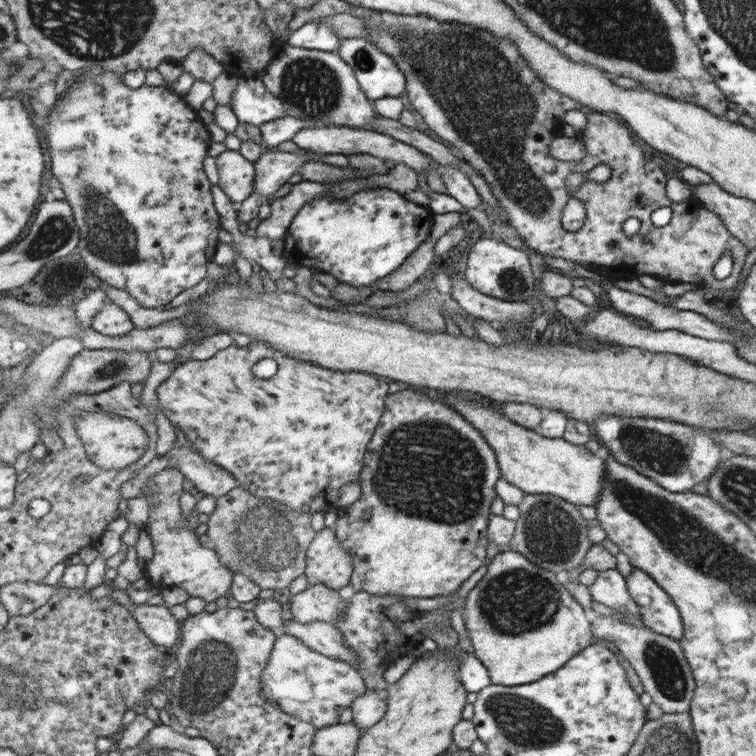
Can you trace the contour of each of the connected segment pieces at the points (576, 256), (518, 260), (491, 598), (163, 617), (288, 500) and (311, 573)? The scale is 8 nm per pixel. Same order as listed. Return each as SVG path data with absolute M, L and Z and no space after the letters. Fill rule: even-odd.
M351 5L350 14L365 21L365 27L369 31L367 40L389 56L395 67L399 68L405 78L407 98L411 106L421 115L424 125L427 125L435 136L453 146L459 152L459 157L483 177L491 192L498 198L497 202L505 211L509 224L529 249L543 256L564 258L580 264L593 264L597 268L603 266L605 269L611 269L625 266L625 272L629 274L637 272L656 276L661 280L681 280L698 284L699 288L708 286L717 294L724 289L735 288L735 284L739 282L739 272L743 270L743 258L747 256L748 248L727 230L725 223L714 212L704 209L693 196L679 204L665 198L663 192L665 176L661 168L643 157L639 144L629 136L625 126L623 130L615 130L615 134L607 134L605 138L599 136L599 148L586 148L580 162L564 163L549 155L548 145L555 137L560 136L553 134L553 130L559 128L561 114L567 110L584 110L584 108L576 100L548 87L535 71L527 66L513 41L495 38L493 34L477 30L467 24L437 22L423 14L420 17L397 16L355 5ZM597 164L609 166L610 177L603 183L586 179L582 181L573 198L577 198L583 204L585 221L580 229L566 231L560 223L561 210L569 200L563 179L570 172L585 175ZM661 206L668 206L671 209L671 217L667 225L657 227L651 223L649 214ZM627 218L637 218L640 224L637 233L631 236L623 233L623 222ZM723 252L731 253L733 282L713 277L713 266Z
M491 236L490 238L479 239L471 246L462 275L465 282L481 294L505 299L505 290L501 288L501 276L505 272L511 272L511 270L515 270L515 272L519 270L521 278L523 278L523 284L527 288L533 288L533 276L531 276L529 262L527 262L525 253L519 252L518 249L513 250L513 248L509 248L509 245L503 244L500 239Z
M500 550L489 561L485 574L468 591L461 612L475 658L489 671L491 683L519 686L538 681L546 674L561 669L571 657L592 643L592 632L589 632L589 622L585 620L583 608L566 587L555 580L555 572L543 570L517 552Z
M139 604L132 614L154 643L175 649L181 642L183 622L179 623L179 619L171 613L171 608L167 608L165 604L161 606Z
M253 341L243 347L236 346L235 343L229 348L220 350L213 358L207 360L184 359L175 368L173 373L165 379L156 389L158 406L167 418L179 429L181 435L190 439L194 449L198 450L209 462L221 466L223 469L231 471L231 474L238 480L238 484L247 489L249 494L257 498L267 498L275 500L289 506L291 510L305 512L305 514L315 514L316 512L329 511L337 509L337 500L339 500L339 489L345 484L358 480L361 468L363 468L362 458L367 450L367 443L370 441L381 412L383 412L383 398L385 398L387 384L383 380L371 378L369 373L345 372L328 369L307 362L305 359L293 358L285 351L275 350L266 342ZM263 358L275 359L278 364L277 372L270 378L257 378L253 374L253 368L259 360Z
M325 527L319 531L307 553L306 577L310 584L326 584L336 591L348 584L351 573L353 573L353 566L351 566L351 557L346 552L347 551L343 551L343 547L341 547L336 540L333 530Z

